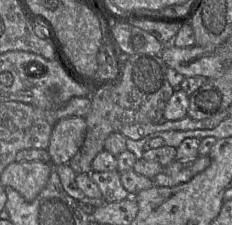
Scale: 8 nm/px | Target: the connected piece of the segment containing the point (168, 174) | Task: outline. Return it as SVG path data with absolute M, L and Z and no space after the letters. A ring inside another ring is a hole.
M199 156L188 161L173 161L163 166L162 171L150 178L155 186L173 187L190 181L194 176L204 171L211 163L210 157Z

